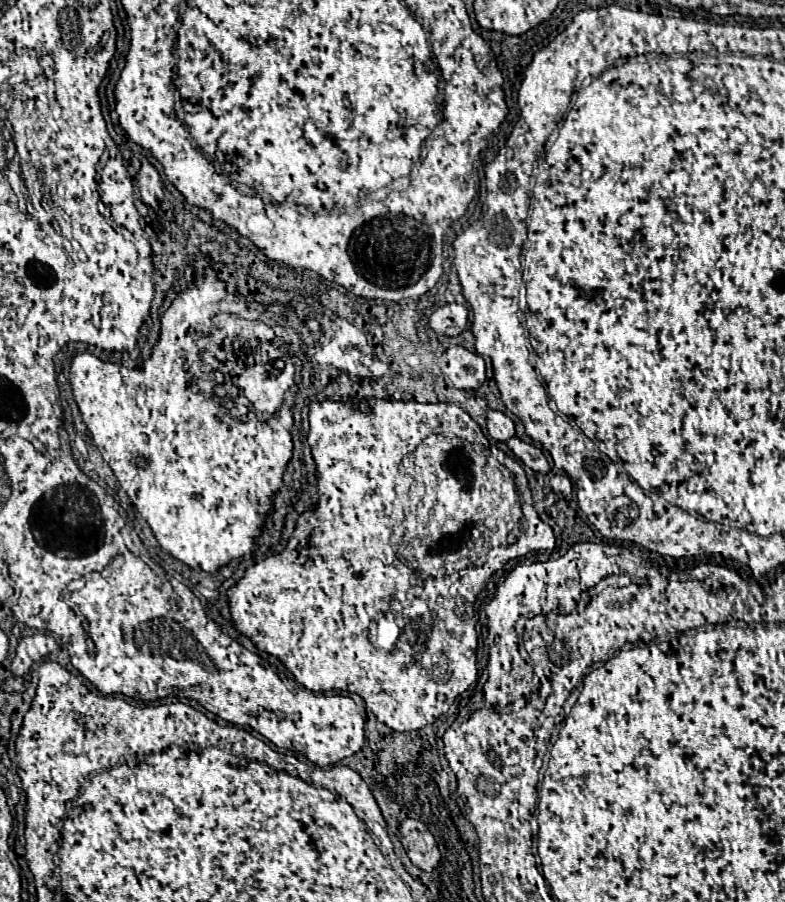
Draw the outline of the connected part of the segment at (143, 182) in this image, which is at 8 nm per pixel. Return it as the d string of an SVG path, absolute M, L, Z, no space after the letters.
M142 163L142 169L138 173L138 189L140 197L146 205L156 207L160 205L164 193L162 193L162 179L152 163Z

